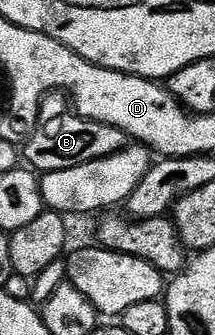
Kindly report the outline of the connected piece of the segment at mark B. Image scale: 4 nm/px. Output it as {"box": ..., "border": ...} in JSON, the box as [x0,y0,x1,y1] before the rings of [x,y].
{"box":[25,114,125,173],"border":[[[78,114],[70,115],[55,116],[52,120],[44,119],[27,141],[25,160],[36,173],[69,170],[69,166],[81,166],[85,162],[105,158],[109,154],[121,151],[125,146],[125,137],[121,130],[105,126],[101,122],[87,120]]]}

